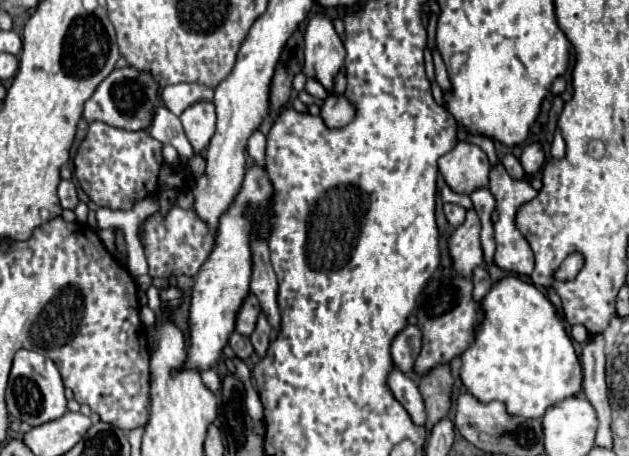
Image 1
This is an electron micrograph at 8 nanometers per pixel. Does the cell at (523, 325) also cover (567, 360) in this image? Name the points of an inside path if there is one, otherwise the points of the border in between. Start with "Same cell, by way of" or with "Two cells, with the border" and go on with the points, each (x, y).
Same cell, by way of (545, 338), (558, 341), (568, 359)

